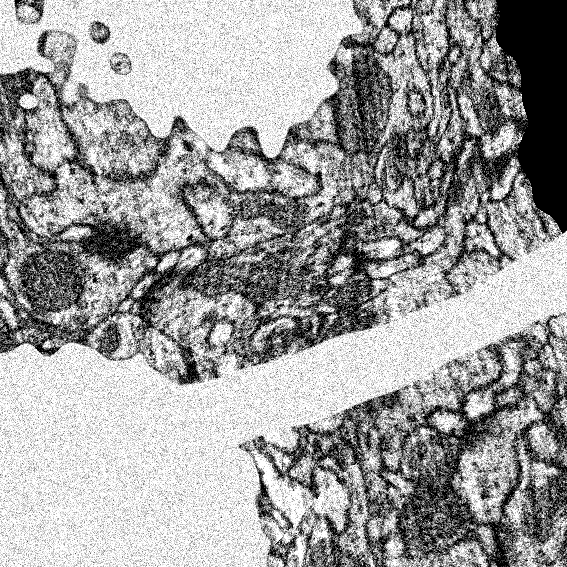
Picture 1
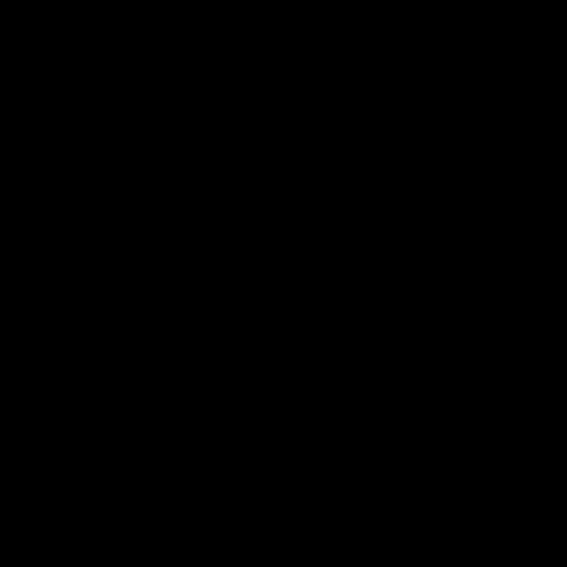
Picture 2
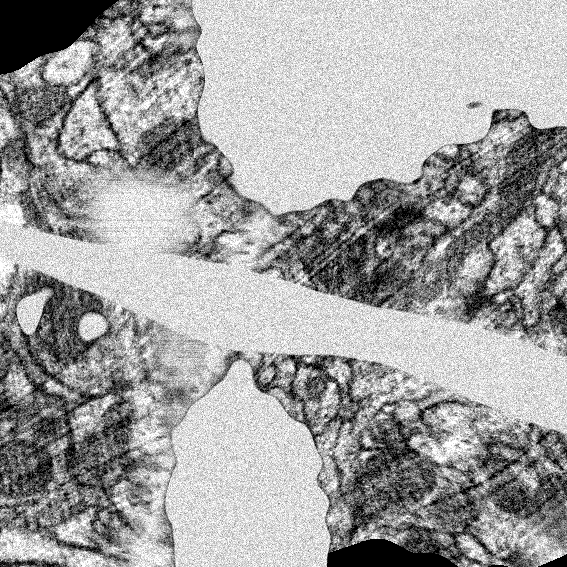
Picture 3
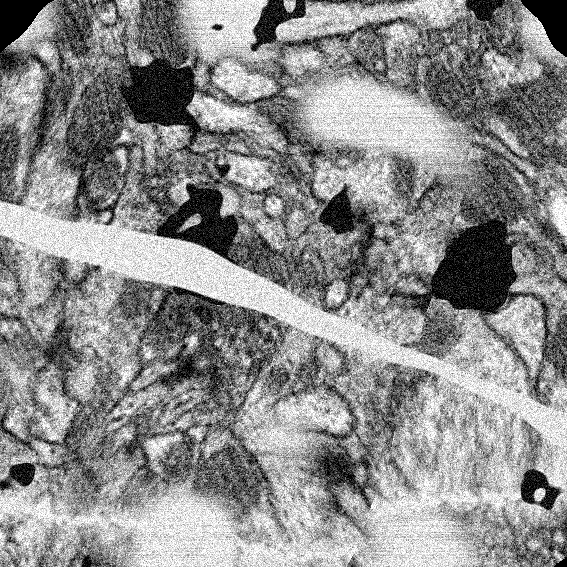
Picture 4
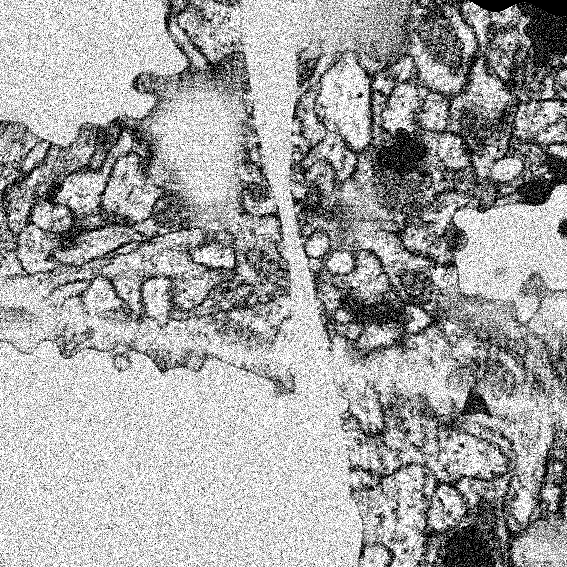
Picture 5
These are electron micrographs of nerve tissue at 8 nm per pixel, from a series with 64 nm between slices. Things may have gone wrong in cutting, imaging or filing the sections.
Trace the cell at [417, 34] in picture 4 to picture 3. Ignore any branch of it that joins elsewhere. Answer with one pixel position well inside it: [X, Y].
[78, 528]

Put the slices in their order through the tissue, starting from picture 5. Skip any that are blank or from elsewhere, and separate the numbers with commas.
5, 1, 4, 3

